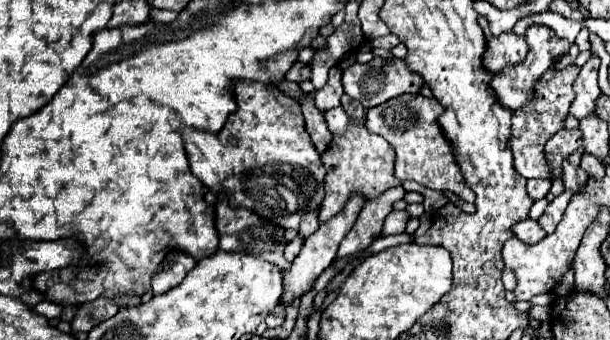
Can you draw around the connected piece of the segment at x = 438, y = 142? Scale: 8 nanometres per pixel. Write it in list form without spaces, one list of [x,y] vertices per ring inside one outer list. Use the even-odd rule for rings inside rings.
[[[401,95],[397,99],[389,99],[379,107],[371,107],[367,111],[365,125],[369,131],[381,135],[395,149],[395,173],[399,181],[417,181],[423,187],[437,191],[451,191],[459,195],[463,201],[473,203],[475,193],[465,183],[457,163],[453,161],[453,151],[449,141],[443,137],[441,127],[437,125],[437,117],[443,113],[443,107],[437,99],[427,99],[421,95]]]

